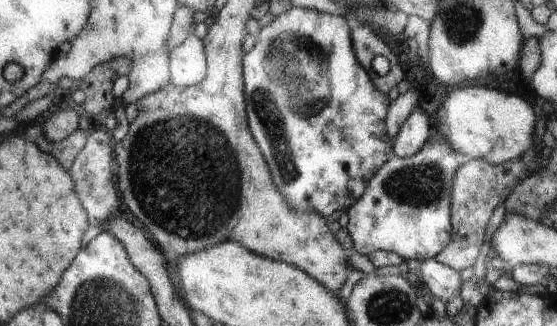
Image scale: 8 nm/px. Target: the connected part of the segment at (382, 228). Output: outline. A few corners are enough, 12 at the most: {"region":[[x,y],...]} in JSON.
{"region":[[431,131],[392,155],[345,212],[352,251],[417,259],[447,303],[458,272],[449,186],[470,159]]}

